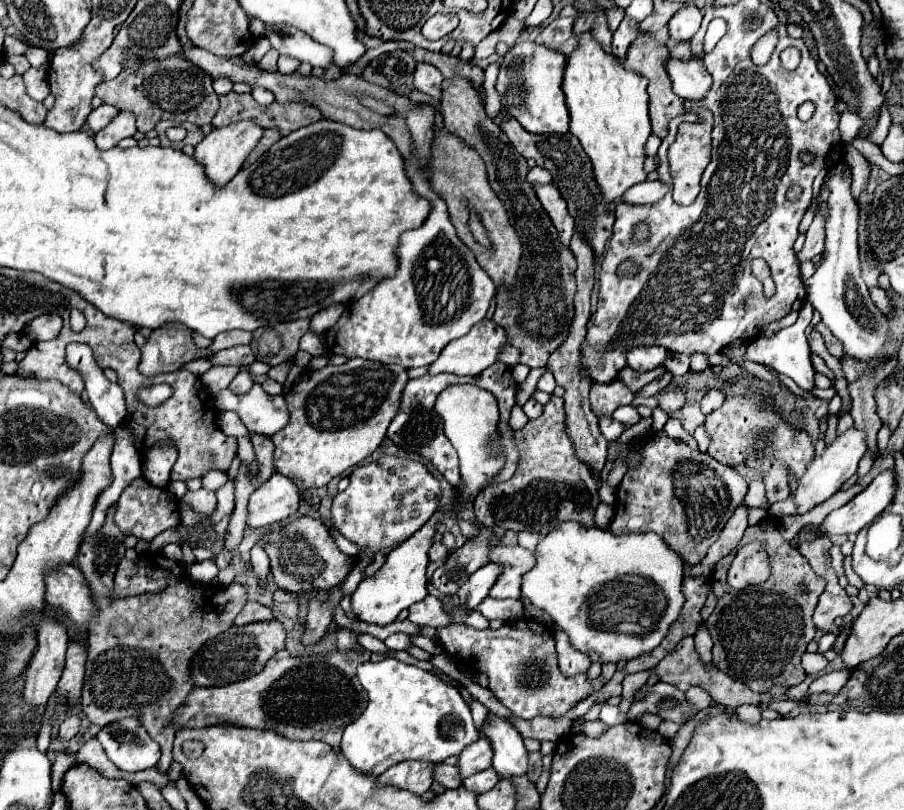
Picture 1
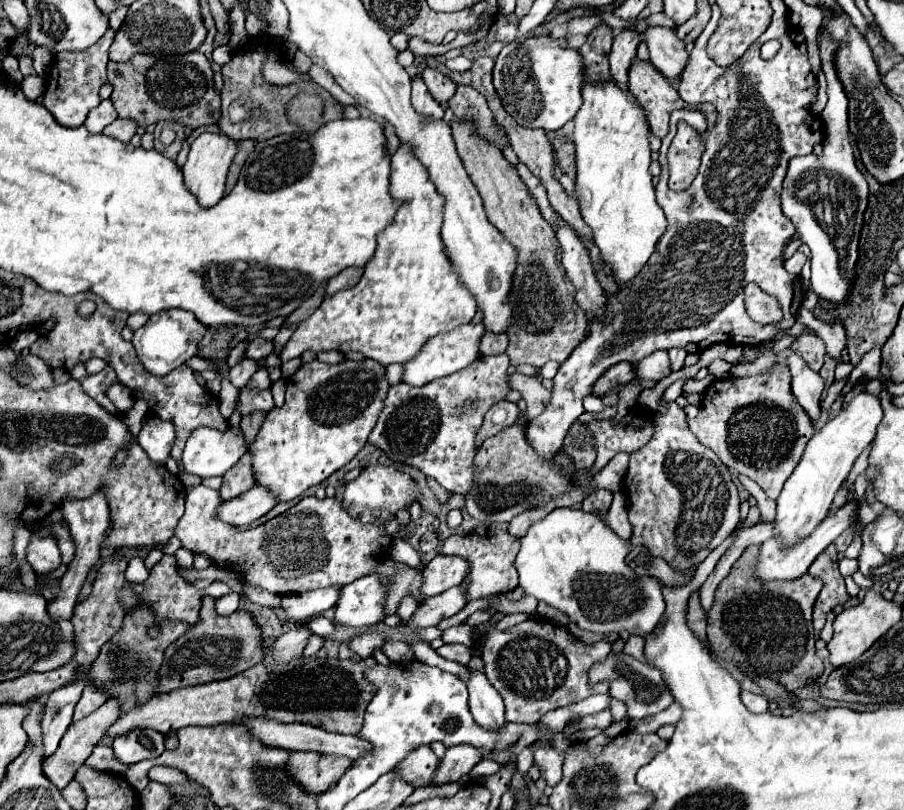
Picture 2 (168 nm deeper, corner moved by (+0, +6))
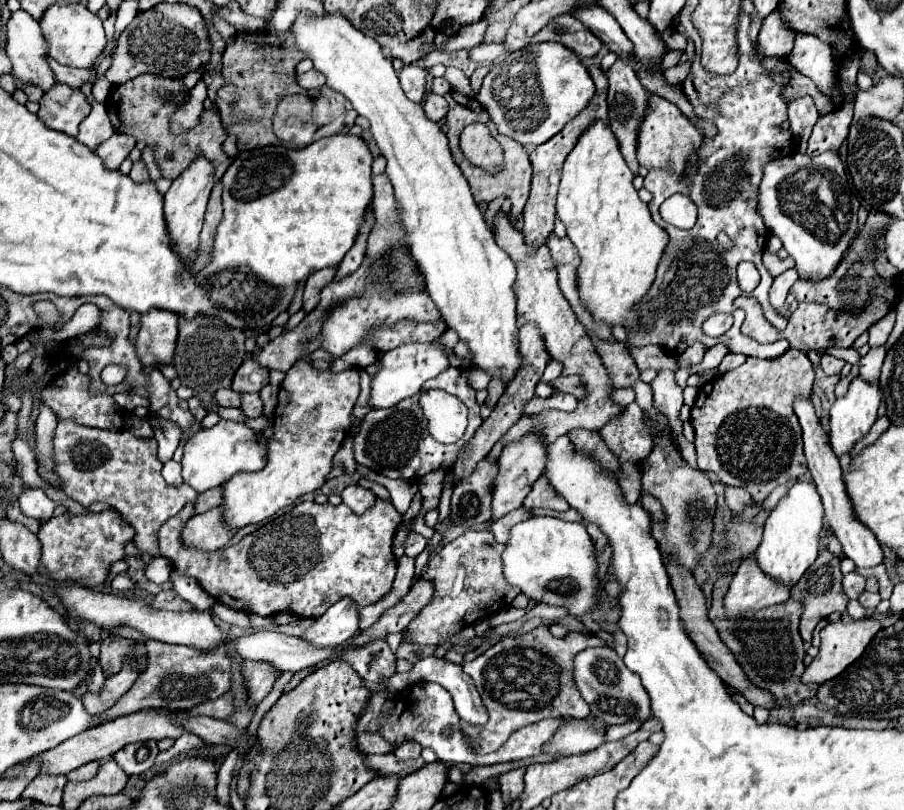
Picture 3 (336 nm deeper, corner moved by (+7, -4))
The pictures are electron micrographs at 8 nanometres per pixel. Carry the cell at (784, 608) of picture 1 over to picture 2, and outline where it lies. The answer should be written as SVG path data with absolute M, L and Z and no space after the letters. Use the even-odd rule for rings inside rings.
M749 545L735 561L729 575L719 583L715 591L715 603L707 615L707 639L719 661L729 661L743 673L769 677L783 685L787 691L795 691L805 685L807 679L817 679L823 673L823 661L815 651L815 631L811 623L813 603L823 587L823 581L811 577L809 573L793 581L763 581L755 577L757 561L759 545Z

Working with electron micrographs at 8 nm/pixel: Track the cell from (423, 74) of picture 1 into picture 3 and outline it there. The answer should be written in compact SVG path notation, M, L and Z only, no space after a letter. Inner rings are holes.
M428 93L426 99L424 99L424 113L430 121L442 121L446 117L446 111L448 111L448 103L442 95L432 95Z

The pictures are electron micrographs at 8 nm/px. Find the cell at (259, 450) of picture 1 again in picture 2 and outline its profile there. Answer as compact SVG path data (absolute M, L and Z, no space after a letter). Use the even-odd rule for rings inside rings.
M245 453L237 465L231 467L231 473L223 475L223 485L219 489L223 499L235 499L247 493L255 485L255 473L251 465L251 453Z

